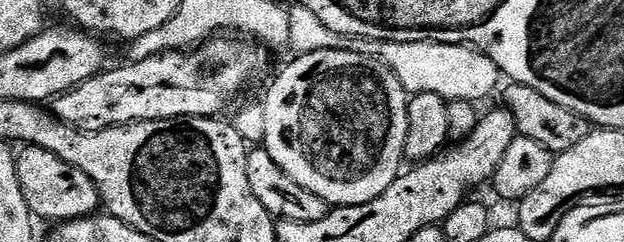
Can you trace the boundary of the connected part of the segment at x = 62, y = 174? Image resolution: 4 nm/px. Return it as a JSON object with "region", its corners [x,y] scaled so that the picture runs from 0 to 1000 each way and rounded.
{"region":[[[56,599],[30,612],[26,723],[32,740],[32,789],[38,789],[38,839],[45,839],[56,901],[98,921],[130,913],[159,876],[160,818],[147,740],[141,740],[128,690],[115,690],[115,674],[103,674],[103,657],[83,640],[83,624],[71,624]]]}

